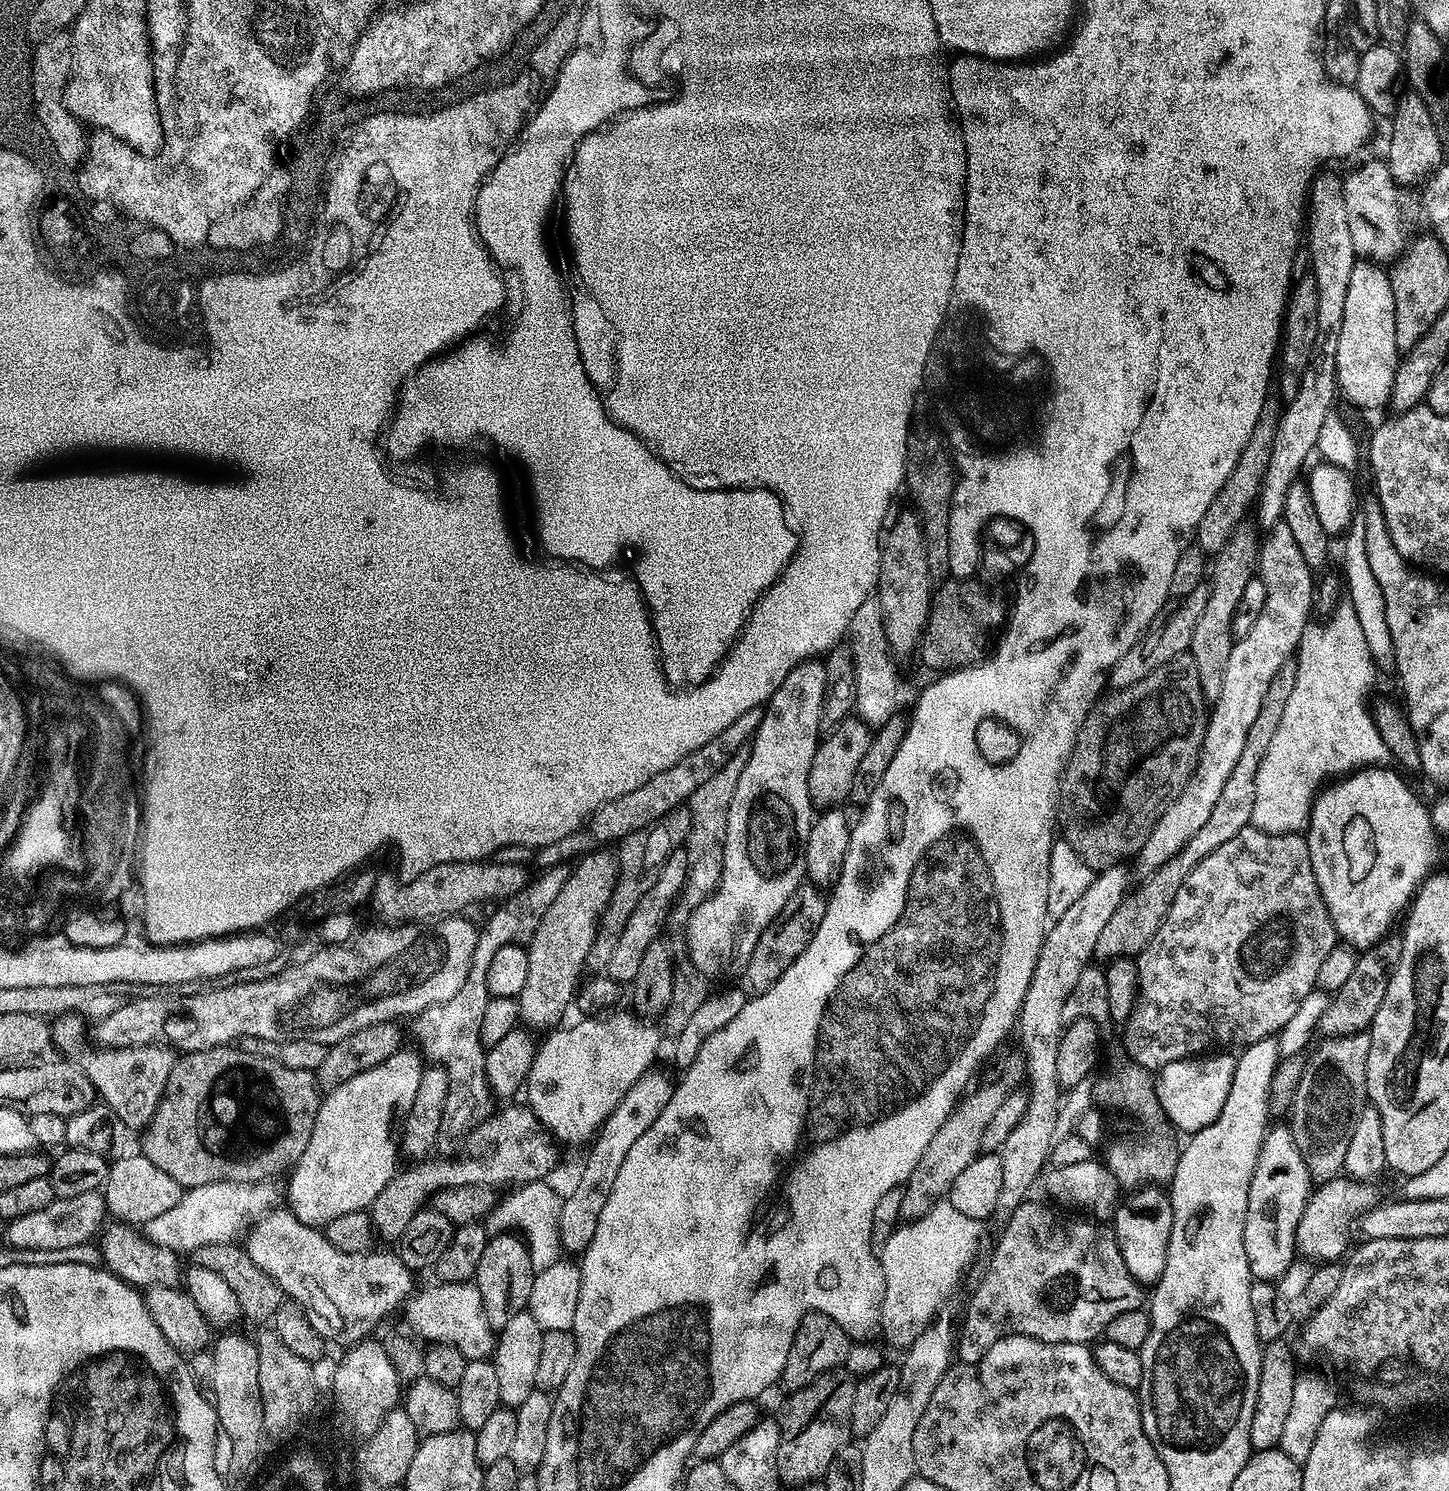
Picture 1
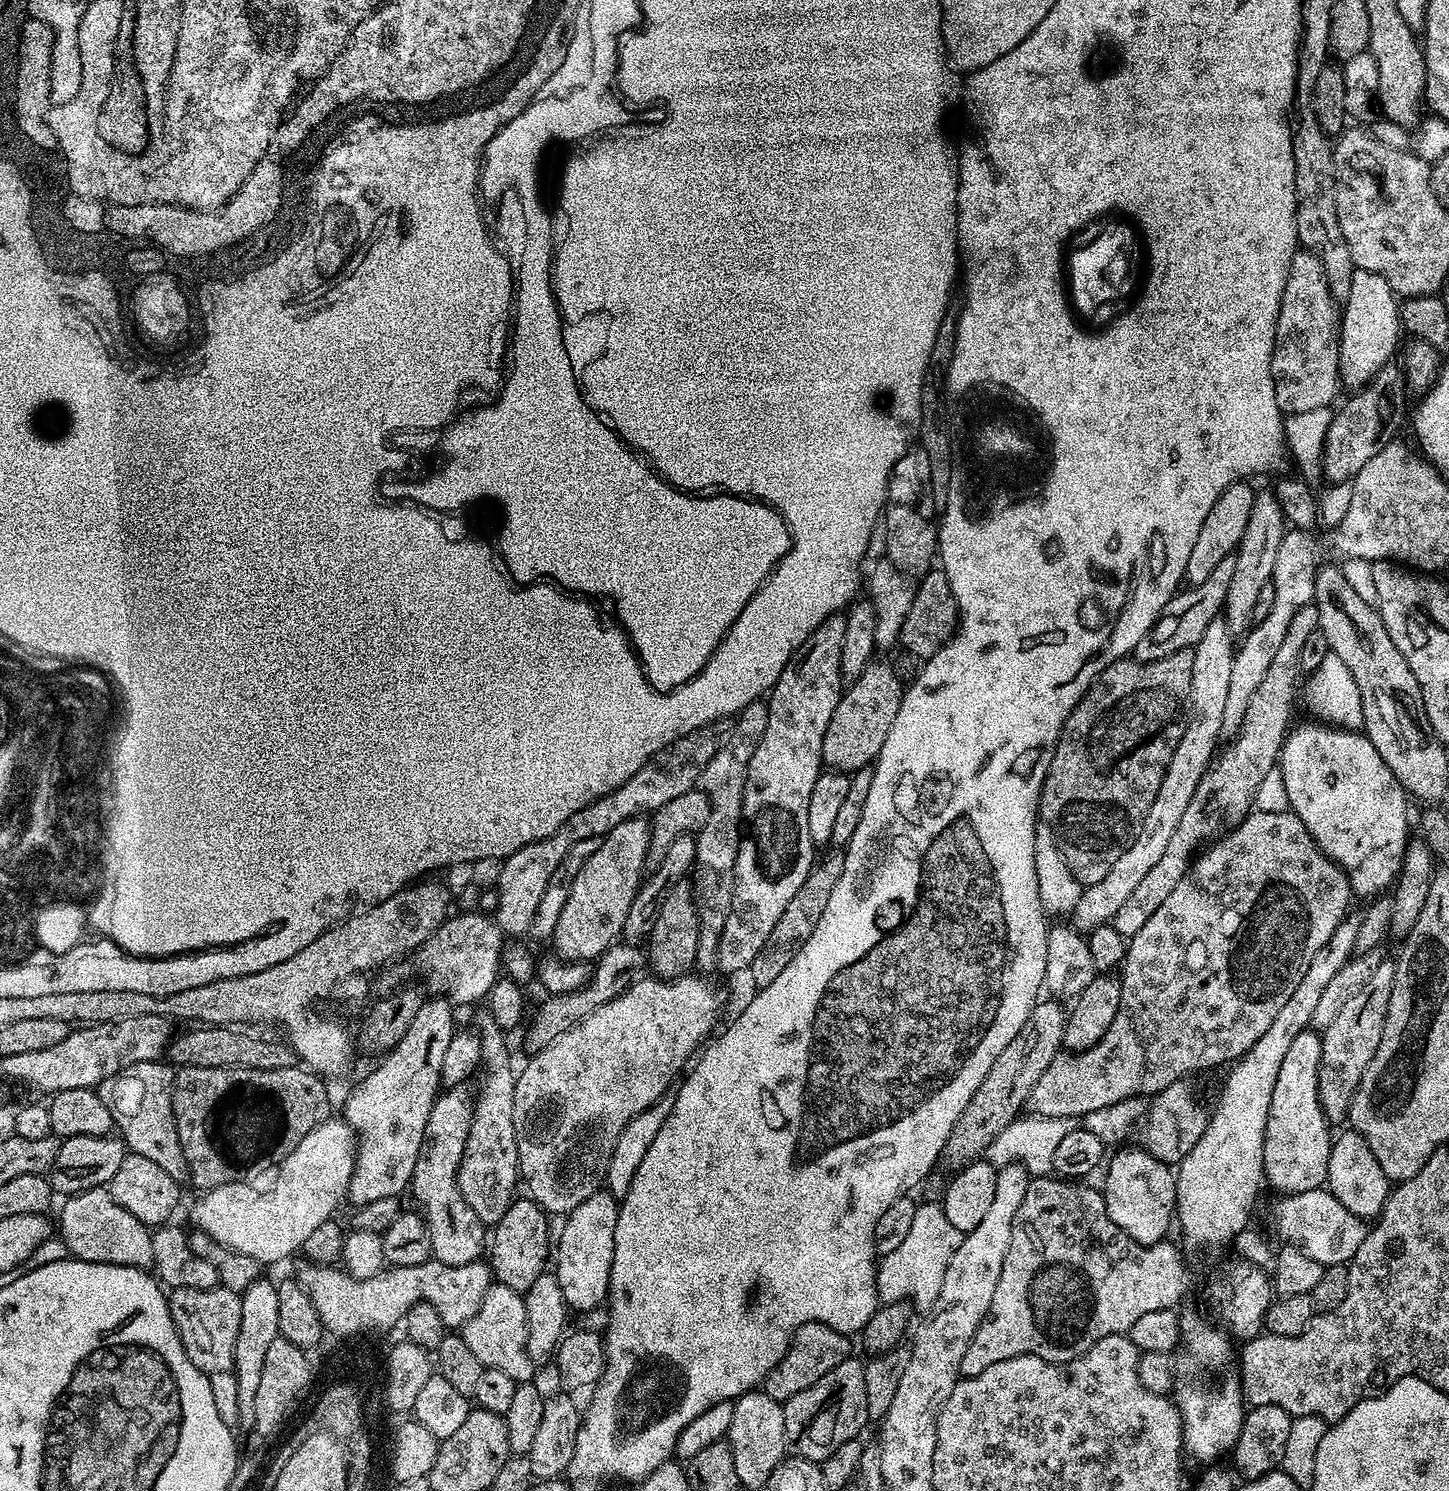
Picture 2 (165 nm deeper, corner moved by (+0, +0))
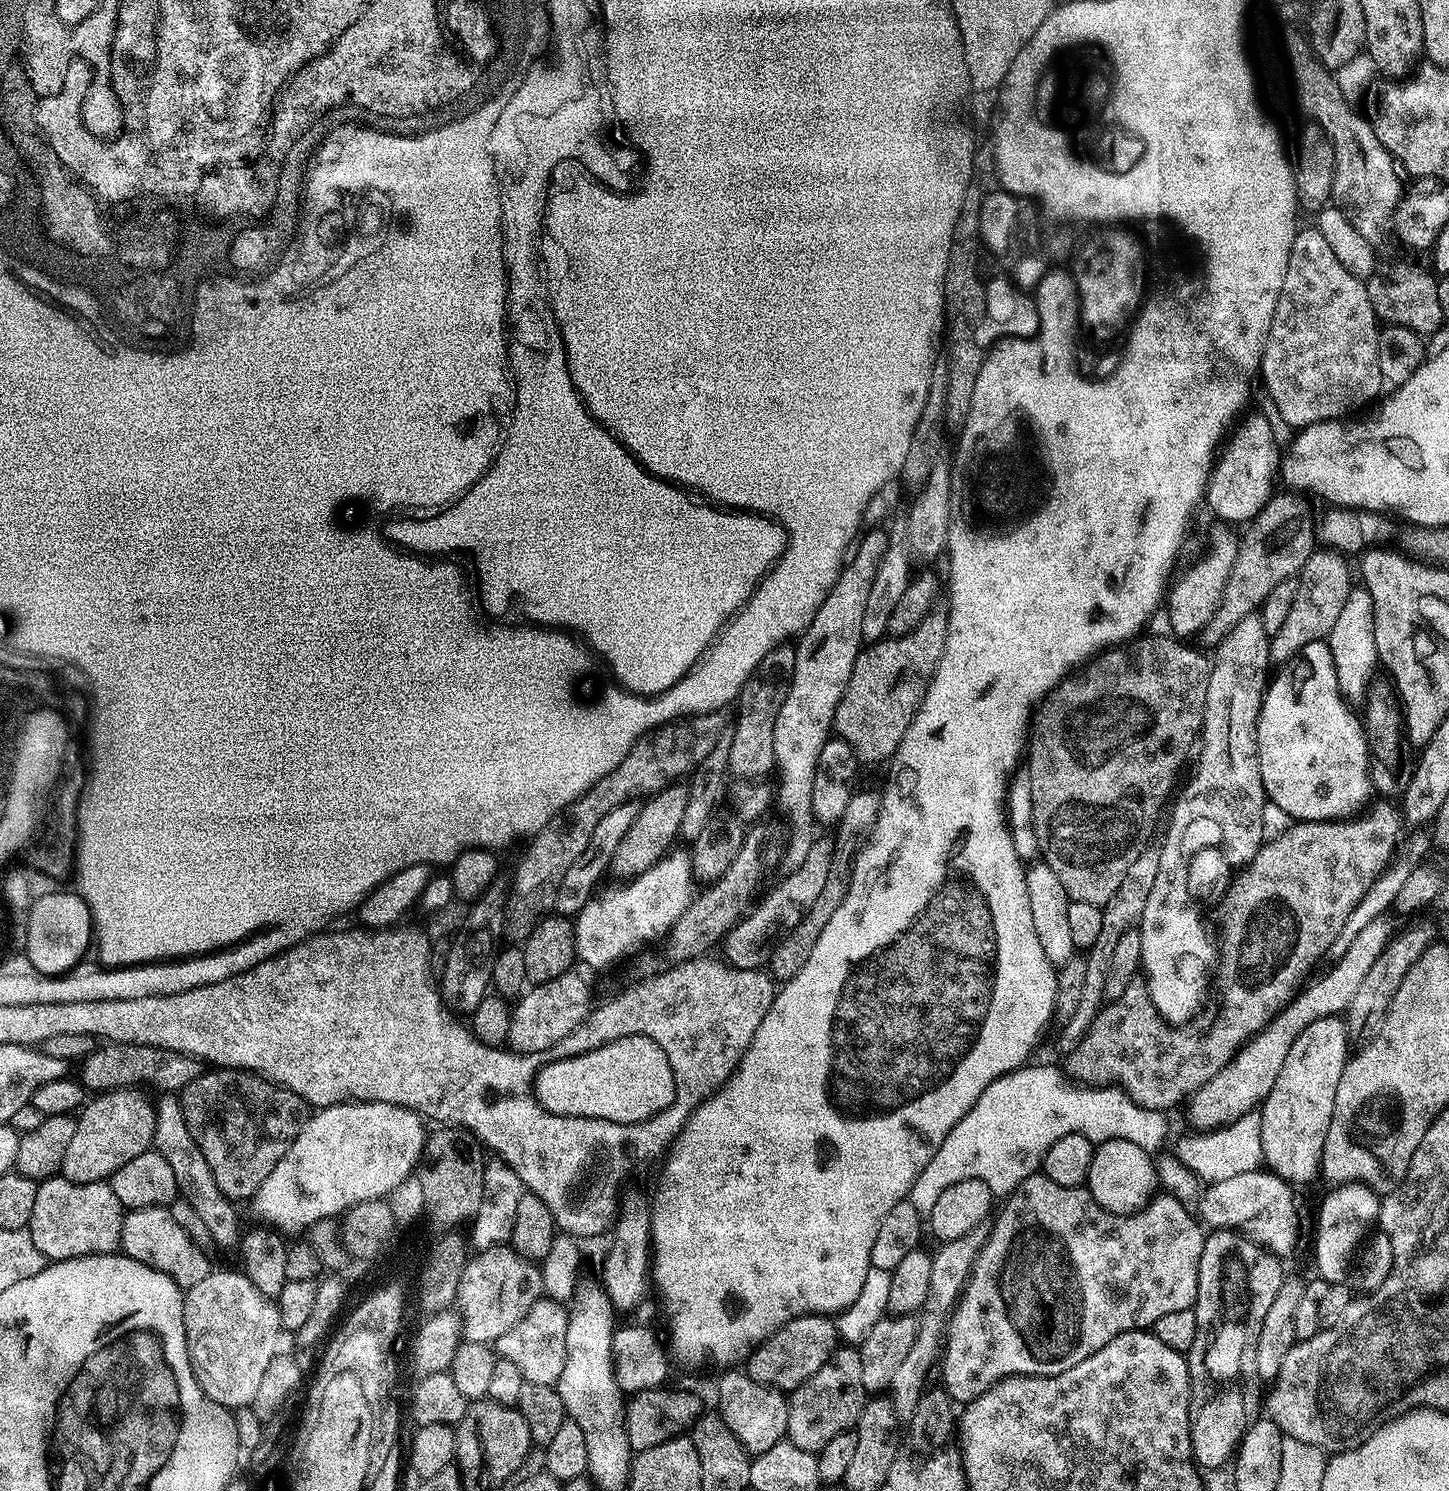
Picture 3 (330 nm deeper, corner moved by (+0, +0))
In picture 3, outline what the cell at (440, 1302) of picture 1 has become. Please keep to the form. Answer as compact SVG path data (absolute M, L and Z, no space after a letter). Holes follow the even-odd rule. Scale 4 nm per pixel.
M538 1299L516 1325L494 1341L495 1351L499 1359L514 1362L514 1366L522 1370L525 1381L555 1385L562 1374L562 1366L566 1366L567 1325L568 1309L561 1301Z

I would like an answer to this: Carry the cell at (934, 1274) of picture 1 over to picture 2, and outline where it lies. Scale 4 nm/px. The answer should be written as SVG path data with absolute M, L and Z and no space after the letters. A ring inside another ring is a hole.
M921 1203L914 1214L910 1234L906 1234L906 1239L879 1261L876 1269L876 1292L880 1296L880 1304L907 1302L917 1309L920 1307L920 1310L931 1308L938 1298L938 1290L942 1290L946 1266L954 1250L958 1250L961 1239L961 1232L954 1230L939 1203Z

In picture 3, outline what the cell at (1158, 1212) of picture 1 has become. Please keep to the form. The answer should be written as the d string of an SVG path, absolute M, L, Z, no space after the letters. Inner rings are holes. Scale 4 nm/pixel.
M1107 1140L1095 1145L1086 1181L1088 1193L1116 1216L1139 1212L1158 1192L1157 1165L1142 1146L1125 1140Z

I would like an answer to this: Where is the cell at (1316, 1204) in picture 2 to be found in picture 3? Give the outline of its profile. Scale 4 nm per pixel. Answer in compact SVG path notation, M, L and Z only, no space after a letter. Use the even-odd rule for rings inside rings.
M1271 1170L1238 1174L1217 1184L1208 1184L1203 1189L1198 1200L1199 1215L1205 1225L1213 1224L1213 1229L1235 1230L1256 1241L1261 1248L1287 1258L1295 1250L1296 1239L1300 1236L1300 1216L1296 1213L1296 1200L1292 1192L1293 1185Z

